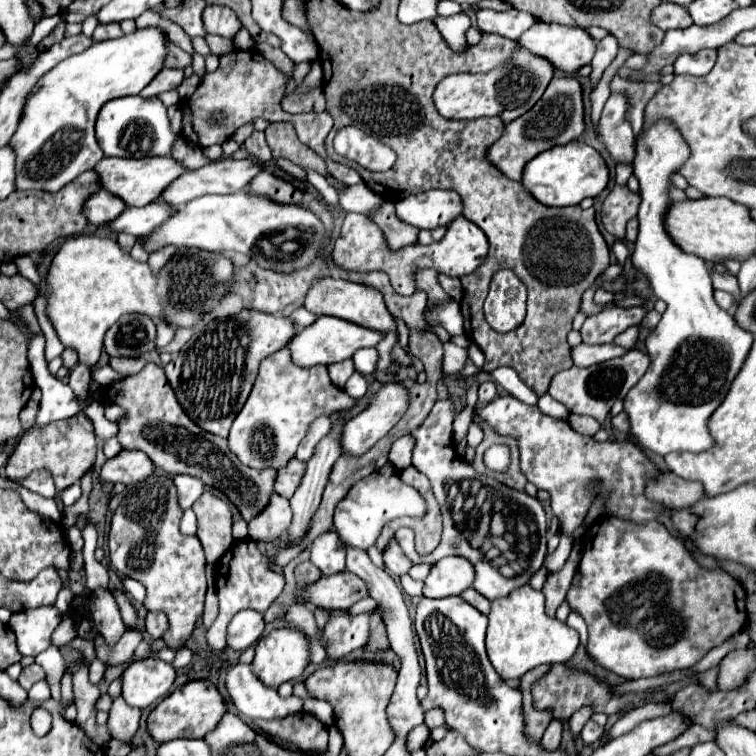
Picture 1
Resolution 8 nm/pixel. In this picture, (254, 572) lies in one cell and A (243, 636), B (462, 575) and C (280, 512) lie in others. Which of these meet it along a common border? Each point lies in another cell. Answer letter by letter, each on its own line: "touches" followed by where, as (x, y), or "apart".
A: touches (232, 618)
B: apart
C: touches (255, 538)

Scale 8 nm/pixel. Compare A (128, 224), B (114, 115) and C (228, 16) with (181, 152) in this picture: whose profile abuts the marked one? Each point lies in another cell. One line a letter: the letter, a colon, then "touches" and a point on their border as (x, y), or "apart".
A: apart
B: touches (172, 145)
C: apart

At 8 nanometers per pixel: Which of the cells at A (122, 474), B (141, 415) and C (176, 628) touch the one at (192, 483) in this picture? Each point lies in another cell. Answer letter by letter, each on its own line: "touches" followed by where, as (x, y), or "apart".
A: apart
B: touches (192, 476)
C: touches (177, 493)

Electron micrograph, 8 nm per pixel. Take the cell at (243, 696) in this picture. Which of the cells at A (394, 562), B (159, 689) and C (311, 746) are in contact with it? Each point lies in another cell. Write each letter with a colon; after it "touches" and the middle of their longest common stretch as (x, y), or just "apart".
A: apart
B: apart
C: touches (278, 718)

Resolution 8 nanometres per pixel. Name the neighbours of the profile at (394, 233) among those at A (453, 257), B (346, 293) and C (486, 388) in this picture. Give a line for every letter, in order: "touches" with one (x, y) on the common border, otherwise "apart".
A: touches (384, 237)
B: apart
C: apart

